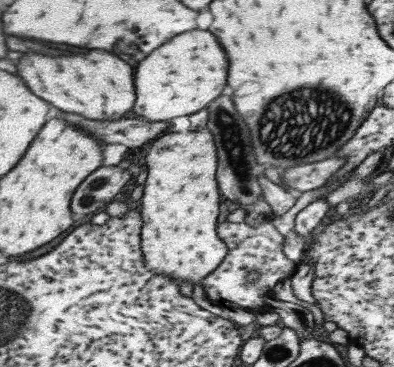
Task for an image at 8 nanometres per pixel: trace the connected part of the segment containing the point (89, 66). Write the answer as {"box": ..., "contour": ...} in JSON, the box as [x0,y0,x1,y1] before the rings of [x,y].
{"box":[31,51,133,121],"contour":[[[87,51],[71,57],[55,57],[53,75],[31,75],[31,87],[35,87],[35,97],[53,103],[73,117],[95,121],[108,121],[125,117],[133,105],[133,69],[125,61],[117,59],[105,51]]]}

